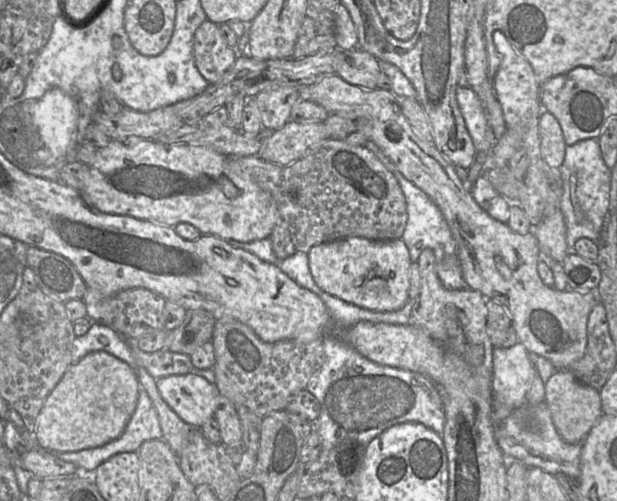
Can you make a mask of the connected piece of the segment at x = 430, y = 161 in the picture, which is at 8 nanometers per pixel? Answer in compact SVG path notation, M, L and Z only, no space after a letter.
M338 74L324 76L316 83L299 89L300 100L309 100L321 105L329 114L347 117L367 118L371 121L369 139L394 163L399 172L420 188L440 209L457 244L463 278L468 288L480 292L486 299L492 299L505 307L511 316L513 327L528 352L545 357L556 369L568 369L581 359L587 347L587 322L594 305L599 302L596 291L578 293L556 290L546 286L538 273L540 260L538 241L532 232L520 235L507 225L491 218L474 200L466 183L462 182L452 165L438 151L433 142L421 140L404 116L400 98L390 90L365 90L343 80Z

